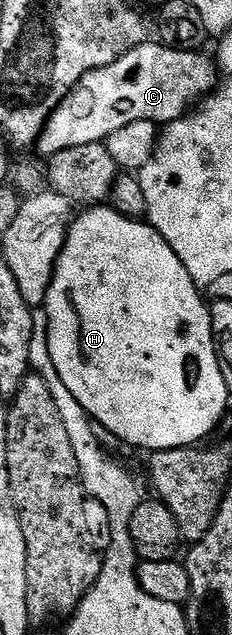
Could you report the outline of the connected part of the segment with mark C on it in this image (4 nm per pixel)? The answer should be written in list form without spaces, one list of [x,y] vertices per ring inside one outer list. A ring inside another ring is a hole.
[[[143,43],[120,55],[106,67],[96,71],[88,71],[70,89],[70,93],[54,108],[54,114],[42,126],[36,146],[46,159],[54,157],[60,151],[68,151],[68,147],[84,147],[88,143],[105,143],[112,131],[120,131],[120,127],[128,127],[128,123],[152,121],[159,127],[165,127],[172,121],[178,121],[192,107],[197,106],[213,90],[216,84],[216,65],[205,57],[202,51],[184,51],[173,49],[161,43]]]

